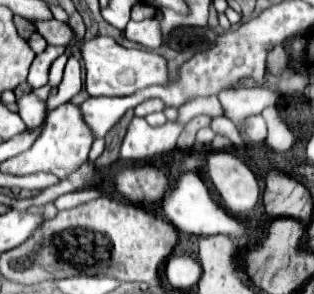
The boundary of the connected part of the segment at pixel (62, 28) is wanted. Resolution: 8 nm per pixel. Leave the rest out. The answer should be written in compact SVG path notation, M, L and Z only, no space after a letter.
M30 20L30 24L36 28L38 34L44 36L44 40L50 46L68 46L70 42L76 40L74 30L66 24L66 22L58 22L58 20Z

